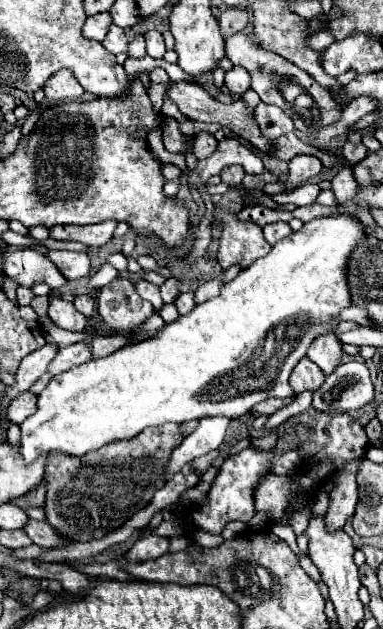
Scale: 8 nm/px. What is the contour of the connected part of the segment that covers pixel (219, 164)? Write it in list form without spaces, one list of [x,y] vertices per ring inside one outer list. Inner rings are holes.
[[[224,137],[218,143],[218,149],[210,157],[198,161],[196,171],[192,171],[190,183],[194,187],[198,187],[200,183],[206,183],[208,177],[218,175],[228,165],[242,165],[246,169],[246,173],[250,173],[250,175],[258,175],[264,169],[262,159],[250,147],[246,147],[244,143],[240,143],[234,137]]]

